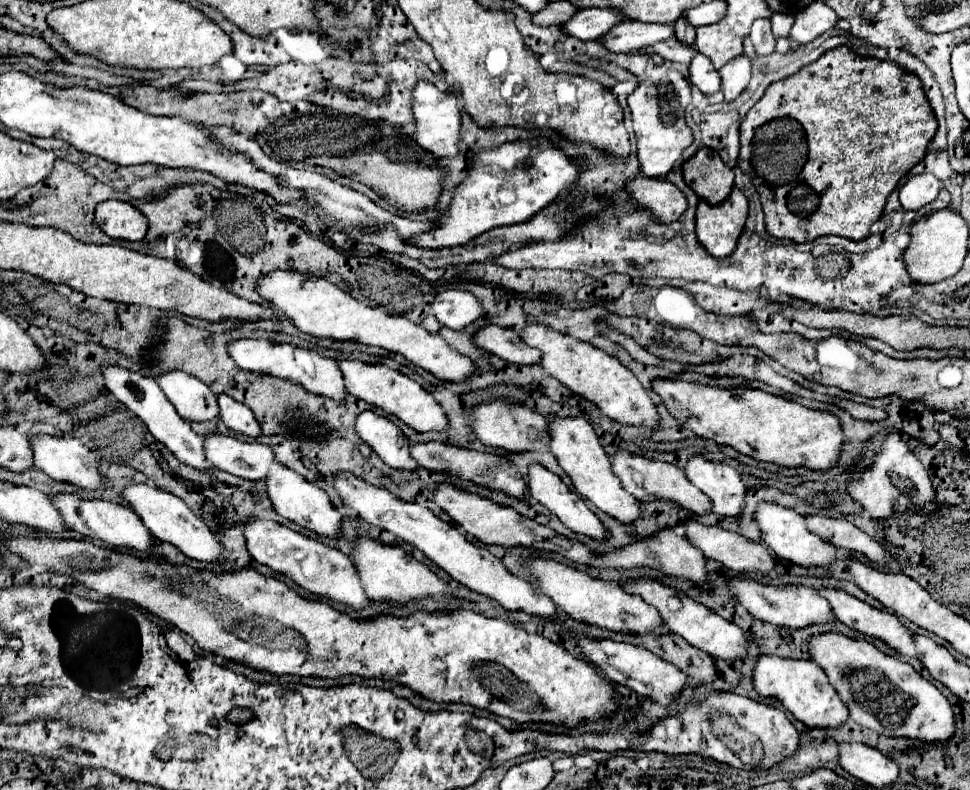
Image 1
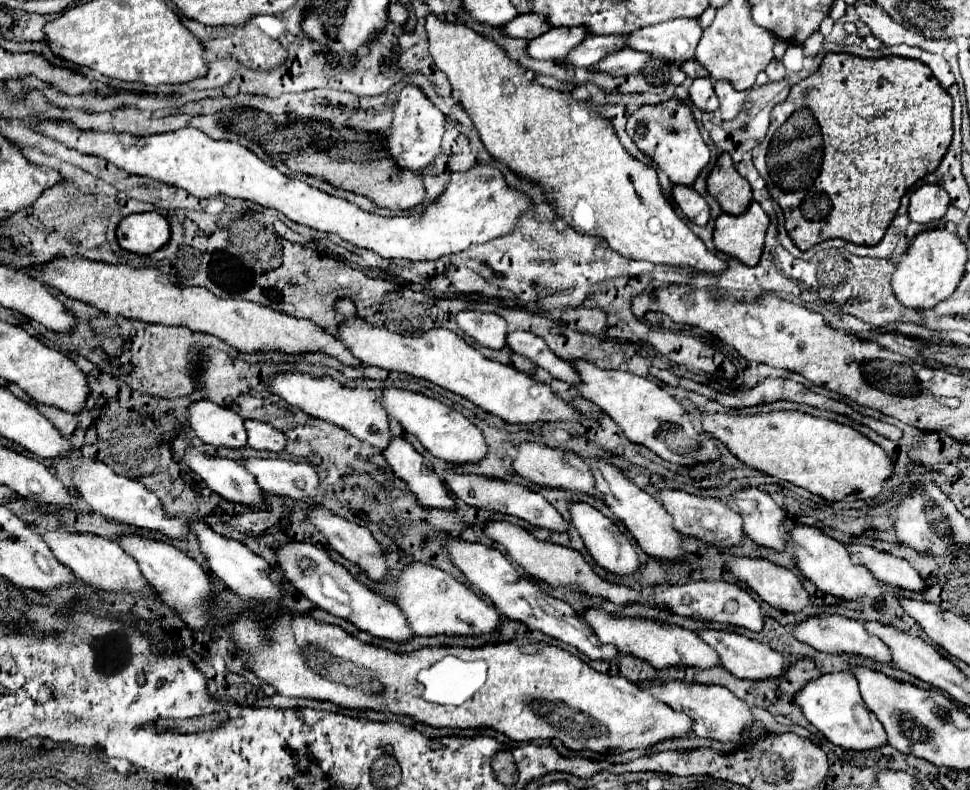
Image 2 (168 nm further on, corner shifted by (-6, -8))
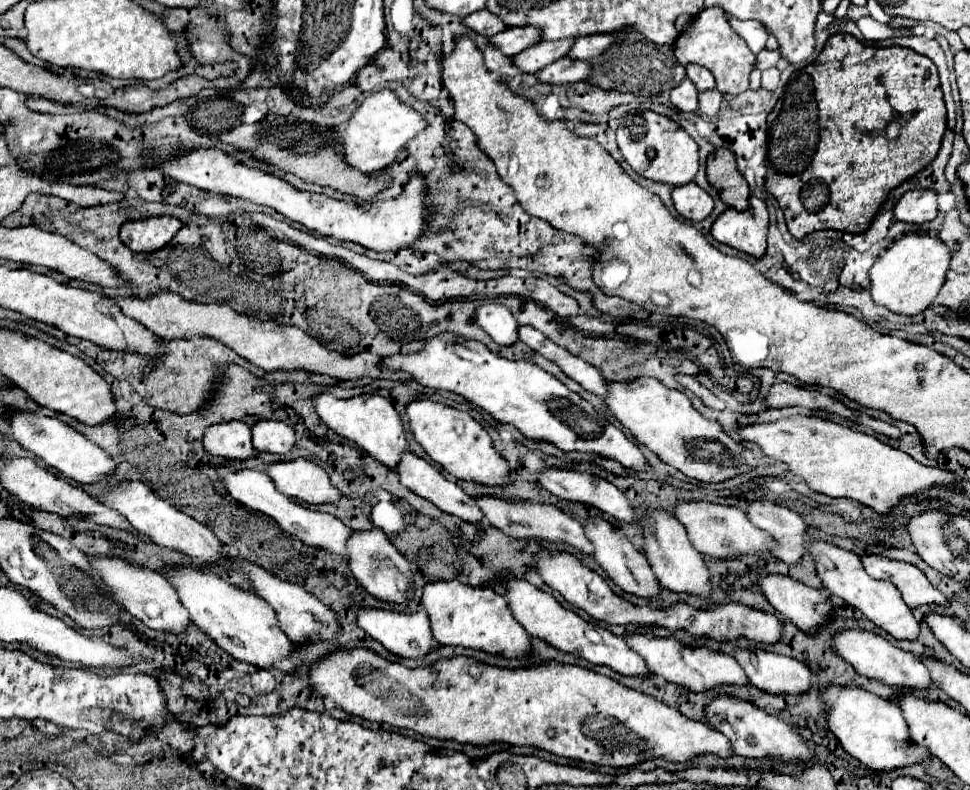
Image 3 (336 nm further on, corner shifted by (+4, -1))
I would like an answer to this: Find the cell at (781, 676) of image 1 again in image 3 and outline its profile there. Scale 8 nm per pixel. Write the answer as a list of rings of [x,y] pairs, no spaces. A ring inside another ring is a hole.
[[[826,687],[822,699],[828,705],[828,727],[838,737],[840,745],[862,765],[872,771],[894,771],[900,767],[926,763],[932,759],[928,749],[916,749],[908,735],[908,723],[904,723],[902,709],[896,703],[884,701],[862,687]]]

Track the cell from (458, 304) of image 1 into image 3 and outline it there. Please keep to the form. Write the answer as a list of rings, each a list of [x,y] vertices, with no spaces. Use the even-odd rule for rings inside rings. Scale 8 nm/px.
[[[498,303],[482,305],[476,311],[476,323],[498,343],[510,347],[518,341],[518,321],[512,317],[510,309]]]

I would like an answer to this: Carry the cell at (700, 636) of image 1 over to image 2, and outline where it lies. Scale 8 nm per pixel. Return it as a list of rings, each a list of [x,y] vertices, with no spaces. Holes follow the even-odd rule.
[[[704,628],[700,632],[696,632],[700,636],[700,640],[704,640],[706,644],[714,646],[720,664],[732,672],[738,678],[748,678],[748,680],[766,680],[770,676],[780,676],[784,674],[784,662],[782,656],[778,652],[774,652],[768,644],[762,644],[758,640],[746,638],[744,634],[736,634],[736,632],[728,632],[728,630],[714,630],[714,628]]]

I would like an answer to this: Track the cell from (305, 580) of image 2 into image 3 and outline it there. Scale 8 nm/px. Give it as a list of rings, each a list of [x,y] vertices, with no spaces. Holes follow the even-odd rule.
[[[354,607],[356,615],[358,615],[358,625],[376,641],[380,641],[390,653],[406,657],[406,659],[420,659],[432,651],[436,651],[440,647],[440,643],[432,637],[432,629],[430,629],[430,621],[428,621],[428,613],[418,611],[418,613],[392,613],[392,611],[384,611],[384,609],[362,609],[362,607]]]

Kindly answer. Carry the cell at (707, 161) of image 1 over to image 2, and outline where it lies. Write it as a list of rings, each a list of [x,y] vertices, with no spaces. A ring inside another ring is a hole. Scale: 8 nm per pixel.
[[[728,154],[718,156],[706,178],[710,196],[714,196],[726,214],[742,214],[752,202],[750,184],[736,172]]]

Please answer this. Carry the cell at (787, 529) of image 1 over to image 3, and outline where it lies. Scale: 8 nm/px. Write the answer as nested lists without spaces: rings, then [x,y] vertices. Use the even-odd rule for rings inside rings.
[[[814,541],[810,549],[814,561],[816,561],[816,571],[818,577],[822,579],[824,587],[832,593],[844,599],[848,605],[858,609],[868,621],[872,621],[876,627],[884,629],[890,633],[894,639],[918,639],[920,635],[920,621],[914,617],[912,607],[908,607],[902,599],[902,593],[888,581],[878,581],[872,579],[864,569],[862,561],[856,553],[844,551],[840,547],[834,547],[824,541]]]

